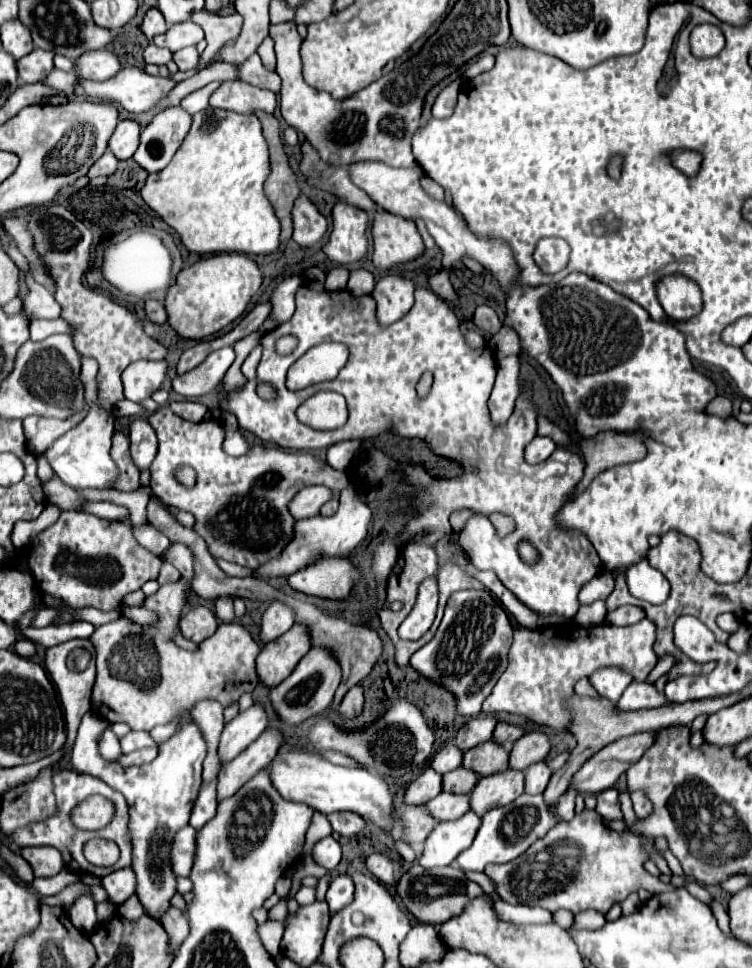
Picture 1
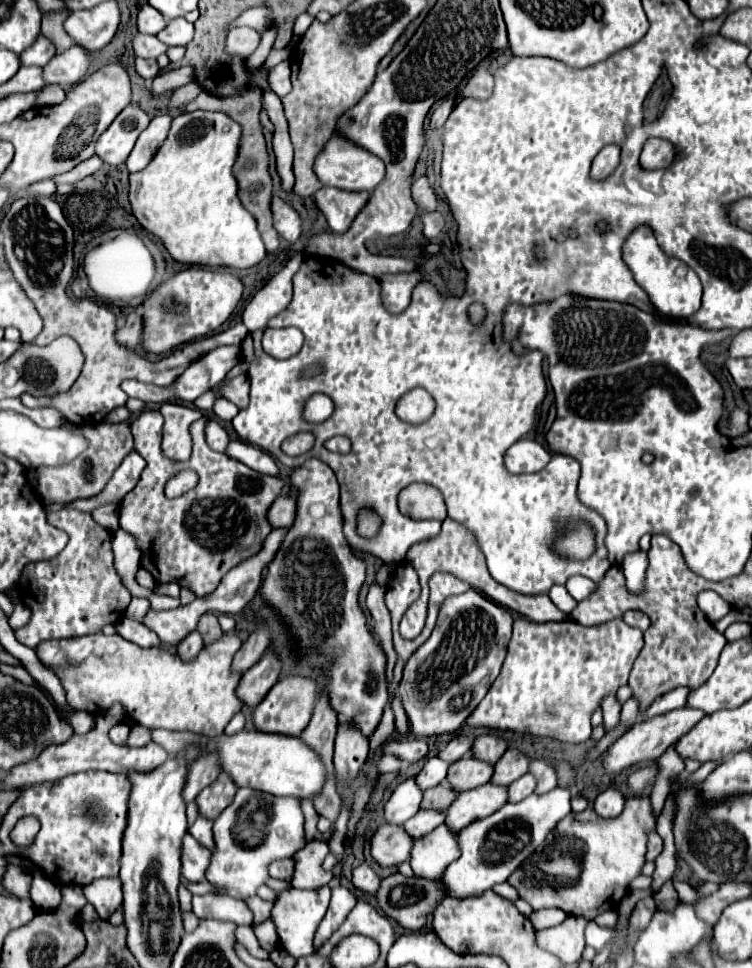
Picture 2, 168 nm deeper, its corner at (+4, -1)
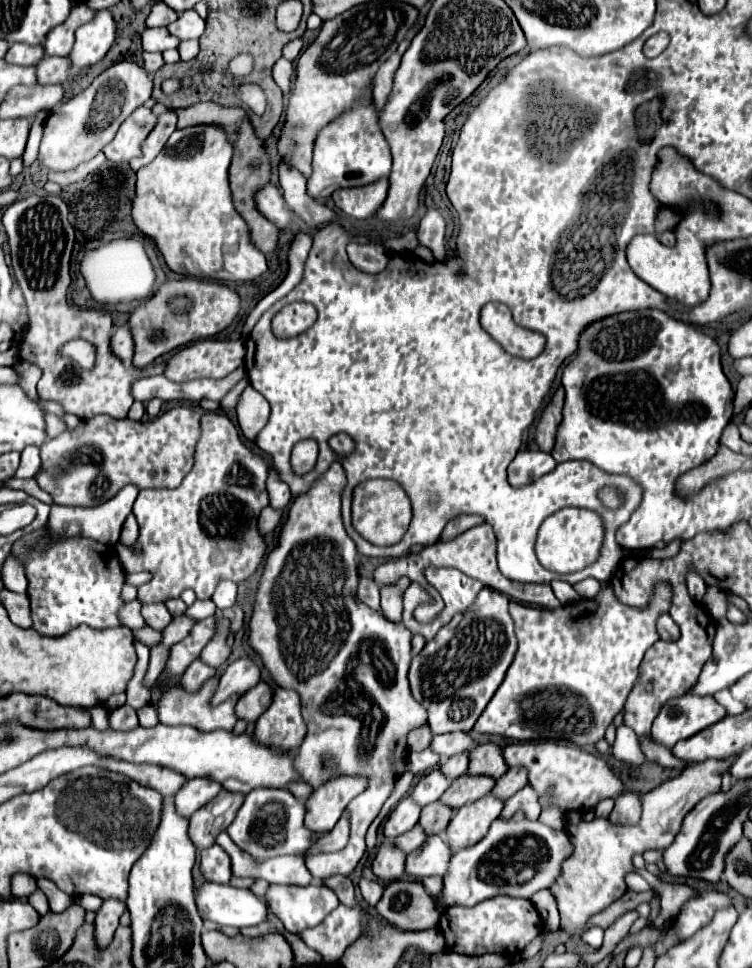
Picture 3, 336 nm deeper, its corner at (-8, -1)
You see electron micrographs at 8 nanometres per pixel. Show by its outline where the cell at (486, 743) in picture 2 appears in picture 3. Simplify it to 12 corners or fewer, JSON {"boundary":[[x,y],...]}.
{"boundary":[[480,743],[470,751],[470,775],[506,773],[502,749]]}

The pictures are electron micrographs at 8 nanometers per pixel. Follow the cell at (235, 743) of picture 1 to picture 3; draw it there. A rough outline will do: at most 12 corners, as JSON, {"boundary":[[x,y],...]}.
{"boundary":[[206,777],[188,779],[174,795],[180,815],[190,817],[220,793]]}

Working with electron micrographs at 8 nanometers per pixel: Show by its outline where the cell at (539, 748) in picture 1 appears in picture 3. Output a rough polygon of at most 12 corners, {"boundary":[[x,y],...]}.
{"boundary":[[512,767],[496,779],[492,793],[506,801],[528,785],[526,767]]}

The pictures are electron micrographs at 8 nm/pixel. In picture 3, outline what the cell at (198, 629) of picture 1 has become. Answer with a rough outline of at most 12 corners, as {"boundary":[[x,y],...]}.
{"boundary":[[194,659],[182,675],[182,685],[196,691],[210,675],[214,667]]}

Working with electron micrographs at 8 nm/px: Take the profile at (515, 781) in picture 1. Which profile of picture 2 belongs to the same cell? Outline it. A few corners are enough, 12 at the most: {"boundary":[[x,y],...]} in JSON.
{"boundary":[[492,783],[458,793],[444,823],[454,835],[508,799]]}

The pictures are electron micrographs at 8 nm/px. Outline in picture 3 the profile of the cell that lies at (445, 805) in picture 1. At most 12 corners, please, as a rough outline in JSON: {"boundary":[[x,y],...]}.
{"boundary":[[422,827],[394,839],[394,845],[410,853],[428,839]]}

